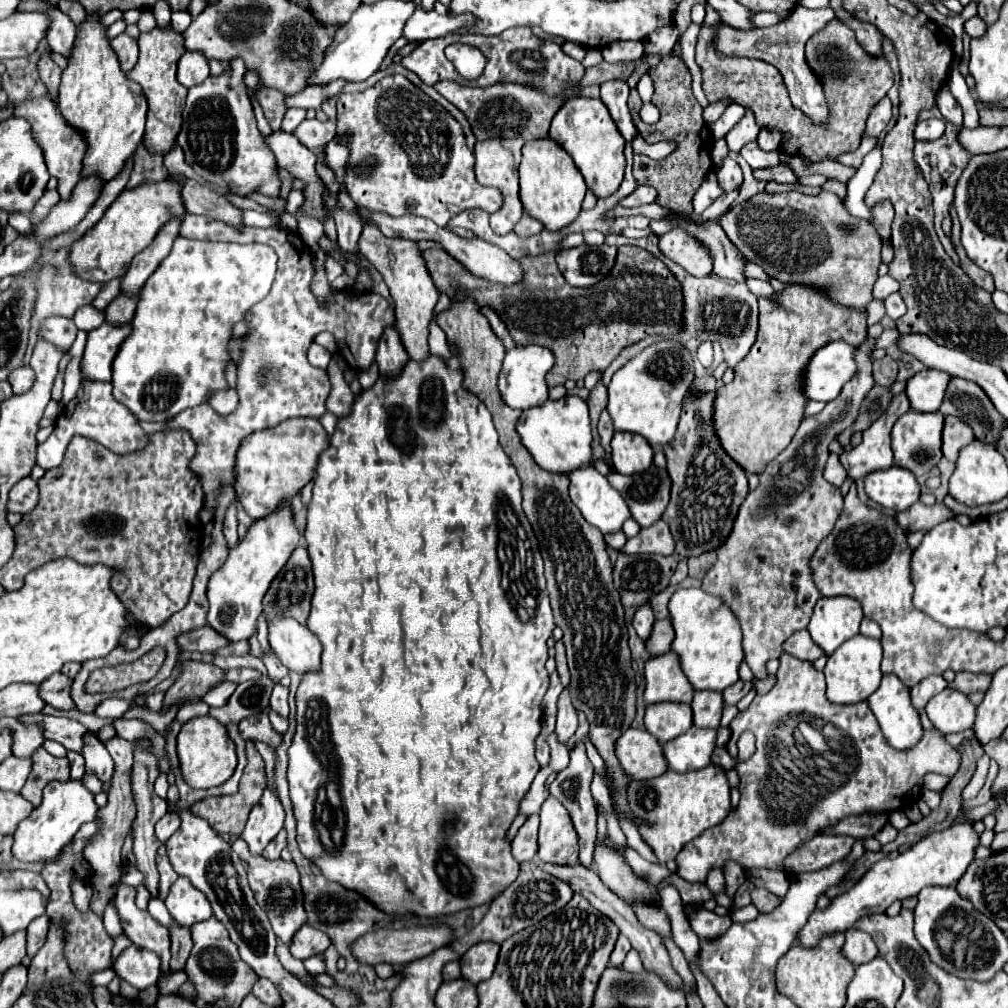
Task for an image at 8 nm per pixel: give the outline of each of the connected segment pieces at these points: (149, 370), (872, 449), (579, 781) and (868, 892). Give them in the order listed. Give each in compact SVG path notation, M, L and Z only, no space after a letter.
M177 237L171 253L141 289L137 311L131 321L131 335L121 343L113 361L113 395L139 421L167 421L183 409L209 401L211 393L229 389L225 367L231 361L229 341L233 325L243 321L245 313L261 301L275 279L277 255L269 245L249 243L211 243Z
M905 393L895 395L889 413L879 415L873 425L863 431L863 441L849 453L841 453L841 465L853 479L863 479L867 473L893 467L891 451L891 429L895 421L911 409Z
M579 741L575 745L575 749L571 751L571 763L569 767L565 767L561 773L557 773L557 779L549 785L549 791L555 799L559 799L563 803L563 807L569 811L575 831L579 835L579 845L581 845L581 853L579 853L579 861L583 865L591 865L593 861L593 849L595 849L595 835L597 835L597 809L595 809L595 801L591 797L589 785L593 779L593 765L585 755L585 745L583 741Z
M951 825L945 831L931 833L929 837L921 839L899 857L875 863L861 877L861 881L853 885L853 889L841 893L841 897L835 897L827 909L815 909L815 913L809 915L805 929L801 929L797 935L797 943L801 943L801 947L817 947L821 937L847 931L855 927L855 921L861 917L885 913L891 903L913 897L927 885L955 885L965 873L967 865L973 861L977 845L979 835L971 825Z

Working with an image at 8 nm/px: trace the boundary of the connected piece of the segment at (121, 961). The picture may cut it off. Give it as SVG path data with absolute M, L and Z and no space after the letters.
M131 945L113 961L113 969L135 989L147 989L159 981L161 959L153 951Z

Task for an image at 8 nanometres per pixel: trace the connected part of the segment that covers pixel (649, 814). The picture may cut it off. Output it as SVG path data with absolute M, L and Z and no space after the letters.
M709 765L699 771L667 771L659 777L645 779L645 781L633 781L629 785L627 797L629 805L637 819L649 821L651 825L641 825L639 833L643 841L655 851L657 859L661 863L667 863L677 857L677 853L693 841L697 835L701 835L705 829L719 825L731 811L729 801L729 781L723 767Z

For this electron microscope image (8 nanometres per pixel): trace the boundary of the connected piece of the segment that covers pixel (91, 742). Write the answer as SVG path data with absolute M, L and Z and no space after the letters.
M95 733L85 735L83 757L85 757L85 763L87 763L85 765L87 773L95 773L105 785L103 791L109 793L109 777L113 777L113 759L109 757L109 753L101 745L101 741L95 737Z

